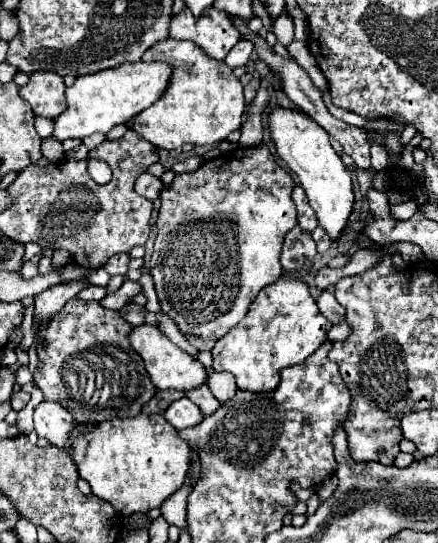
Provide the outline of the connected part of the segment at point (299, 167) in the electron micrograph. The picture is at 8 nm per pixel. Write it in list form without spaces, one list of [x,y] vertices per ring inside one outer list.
[[[281,105],[269,113],[269,133],[275,143],[277,155],[299,177],[299,185],[305,189],[309,203],[317,213],[319,225],[323,225],[329,237],[335,241],[349,219],[353,207],[353,187],[351,173],[329,143],[329,133],[319,127],[319,123],[315,123],[305,111],[287,109]]]

